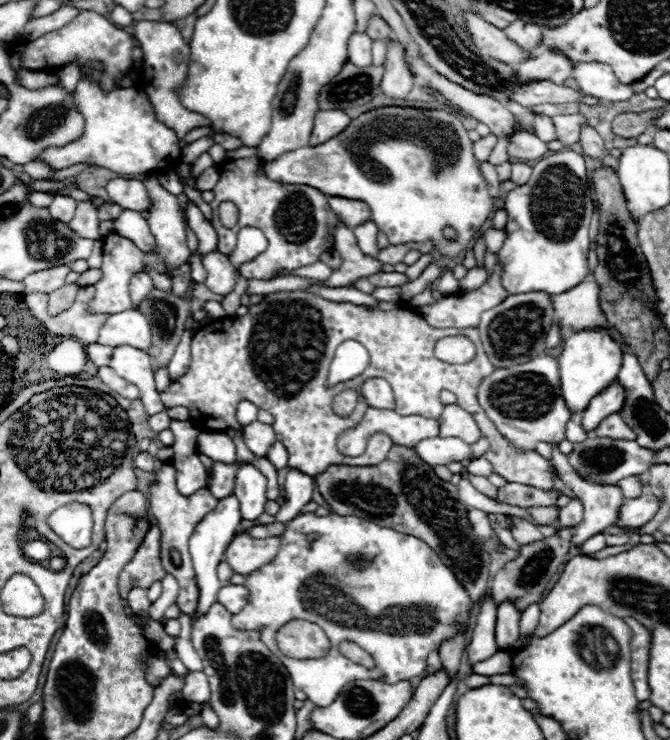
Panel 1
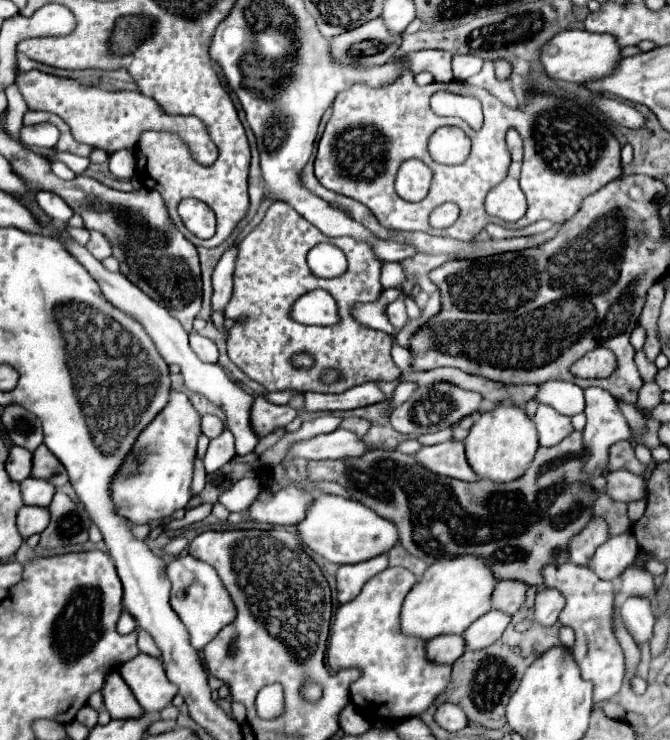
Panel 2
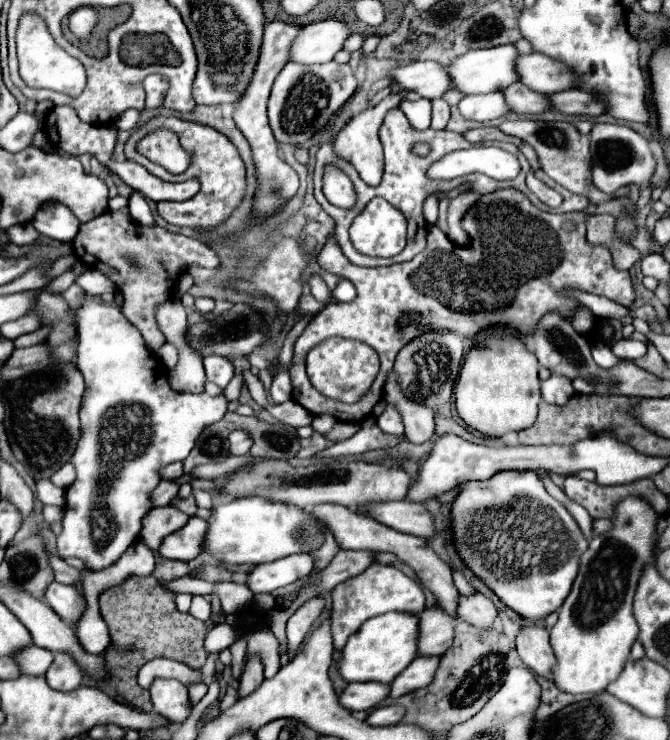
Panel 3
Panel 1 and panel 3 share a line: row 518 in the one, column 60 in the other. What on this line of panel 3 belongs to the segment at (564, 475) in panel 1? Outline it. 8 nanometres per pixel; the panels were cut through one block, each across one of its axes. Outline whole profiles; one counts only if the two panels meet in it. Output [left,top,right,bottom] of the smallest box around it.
[44,582,86,624]

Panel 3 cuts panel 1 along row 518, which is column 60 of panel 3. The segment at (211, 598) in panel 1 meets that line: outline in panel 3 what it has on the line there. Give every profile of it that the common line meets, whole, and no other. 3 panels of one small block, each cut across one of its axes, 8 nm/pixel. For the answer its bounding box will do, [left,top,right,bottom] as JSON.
[30,204,80,242]

